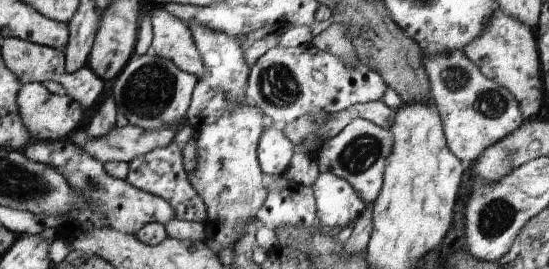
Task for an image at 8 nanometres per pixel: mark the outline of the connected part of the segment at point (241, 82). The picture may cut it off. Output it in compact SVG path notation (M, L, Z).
M192 23L189 28L204 67L208 71L208 75L204 79L197 81L185 123L198 133L206 125L216 123L224 115L224 111L230 111L230 107L249 105L250 100L246 91L251 68L242 53L240 36L228 37L226 33L212 31L212 29L208 29L204 25L196 25L196 23Z

